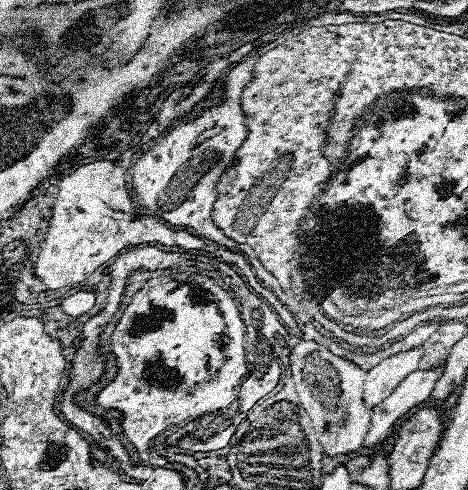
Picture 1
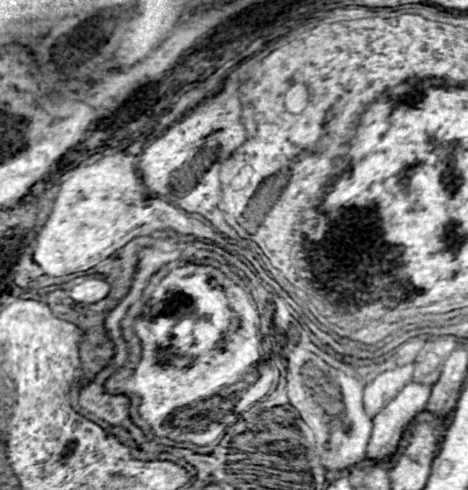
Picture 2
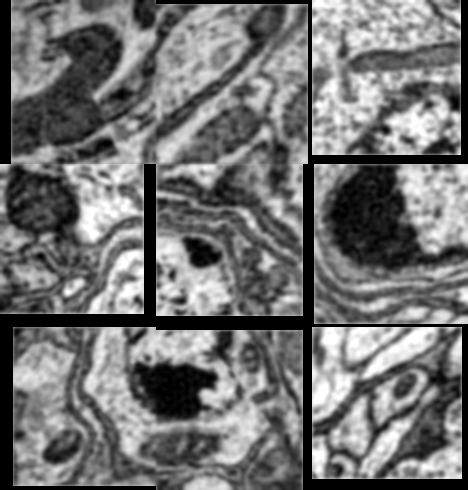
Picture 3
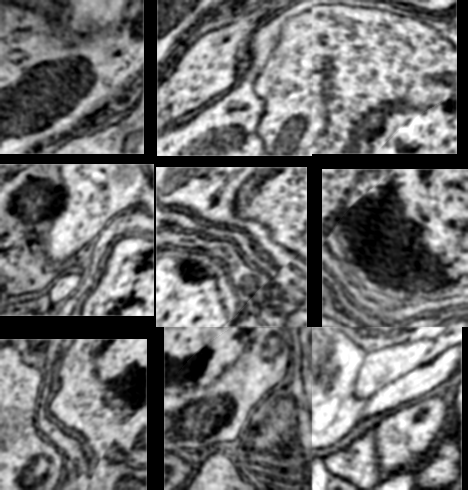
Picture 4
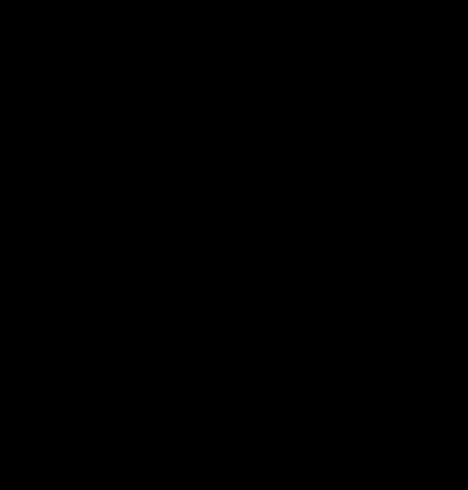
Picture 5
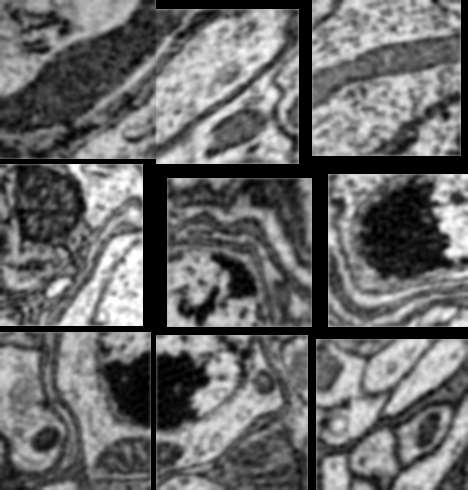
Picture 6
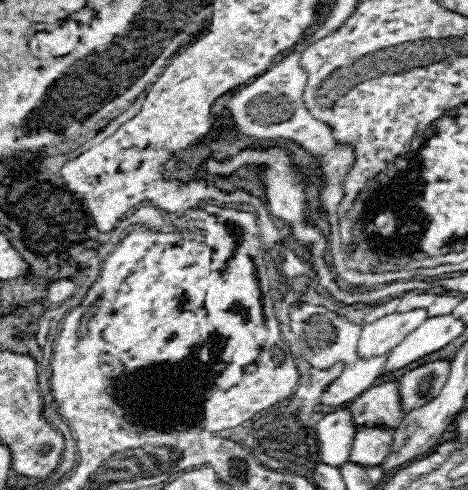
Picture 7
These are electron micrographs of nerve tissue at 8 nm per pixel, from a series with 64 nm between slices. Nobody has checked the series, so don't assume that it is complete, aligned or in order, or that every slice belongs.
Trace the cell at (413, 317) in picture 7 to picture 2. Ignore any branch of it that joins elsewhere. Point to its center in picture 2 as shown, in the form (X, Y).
(377, 396)

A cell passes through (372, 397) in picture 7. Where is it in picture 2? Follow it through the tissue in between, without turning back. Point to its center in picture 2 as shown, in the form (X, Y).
(373, 481)

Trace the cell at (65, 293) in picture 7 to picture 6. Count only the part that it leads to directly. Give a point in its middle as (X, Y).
(56, 288)

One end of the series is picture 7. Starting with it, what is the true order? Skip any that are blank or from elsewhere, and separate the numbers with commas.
7, 6, 3, 4, 1, 2

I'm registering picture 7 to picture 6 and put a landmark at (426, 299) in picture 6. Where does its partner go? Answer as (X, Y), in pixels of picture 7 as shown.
(403, 293)

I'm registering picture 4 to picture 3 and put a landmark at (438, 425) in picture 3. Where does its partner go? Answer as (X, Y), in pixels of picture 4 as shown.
(455, 458)

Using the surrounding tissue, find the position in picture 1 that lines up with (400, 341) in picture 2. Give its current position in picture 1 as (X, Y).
(409, 332)

